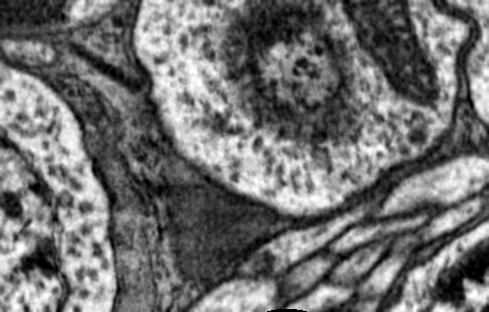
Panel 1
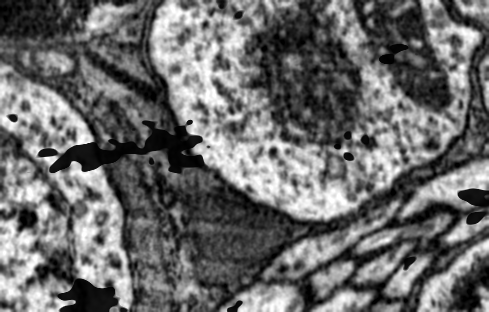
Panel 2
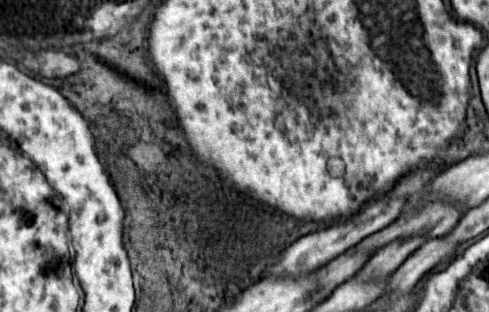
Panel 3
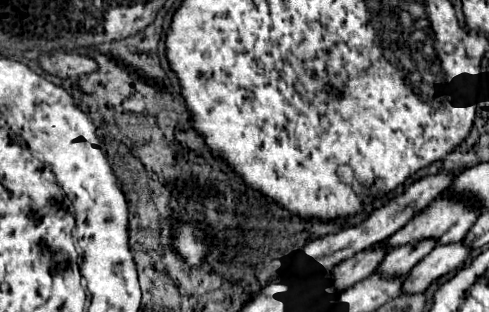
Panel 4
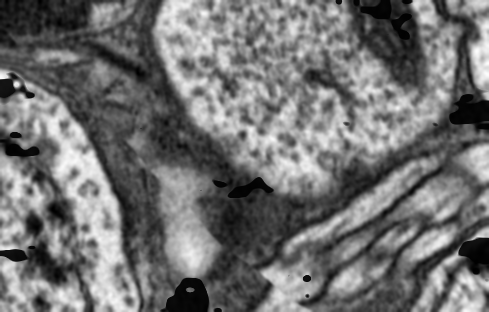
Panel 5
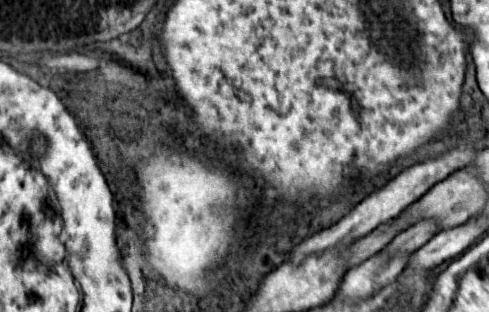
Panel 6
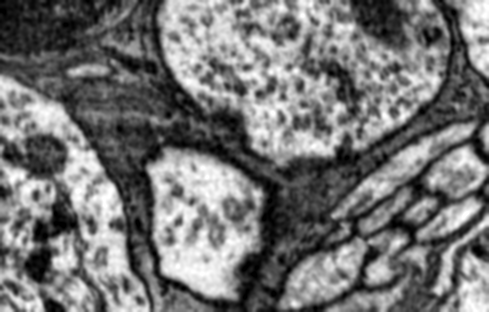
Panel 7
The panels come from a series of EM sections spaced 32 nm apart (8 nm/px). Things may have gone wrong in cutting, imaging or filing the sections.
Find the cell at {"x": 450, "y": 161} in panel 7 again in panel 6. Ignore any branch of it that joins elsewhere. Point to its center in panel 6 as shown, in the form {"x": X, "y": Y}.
{"x": 452, "y": 202}

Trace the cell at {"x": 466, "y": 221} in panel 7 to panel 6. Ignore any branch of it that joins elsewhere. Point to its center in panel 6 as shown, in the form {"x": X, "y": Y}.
{"x": 449, "y": 244}

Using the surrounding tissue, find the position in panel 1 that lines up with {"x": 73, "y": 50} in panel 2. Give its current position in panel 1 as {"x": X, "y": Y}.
{"x": 59, "y": 40}

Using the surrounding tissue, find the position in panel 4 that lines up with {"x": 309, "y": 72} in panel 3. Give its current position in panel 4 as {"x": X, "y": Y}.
{"x": 320, "y": 77}

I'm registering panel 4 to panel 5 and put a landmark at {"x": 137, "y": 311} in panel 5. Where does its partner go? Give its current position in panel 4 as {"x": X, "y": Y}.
{"x": 136, "y": 306}

